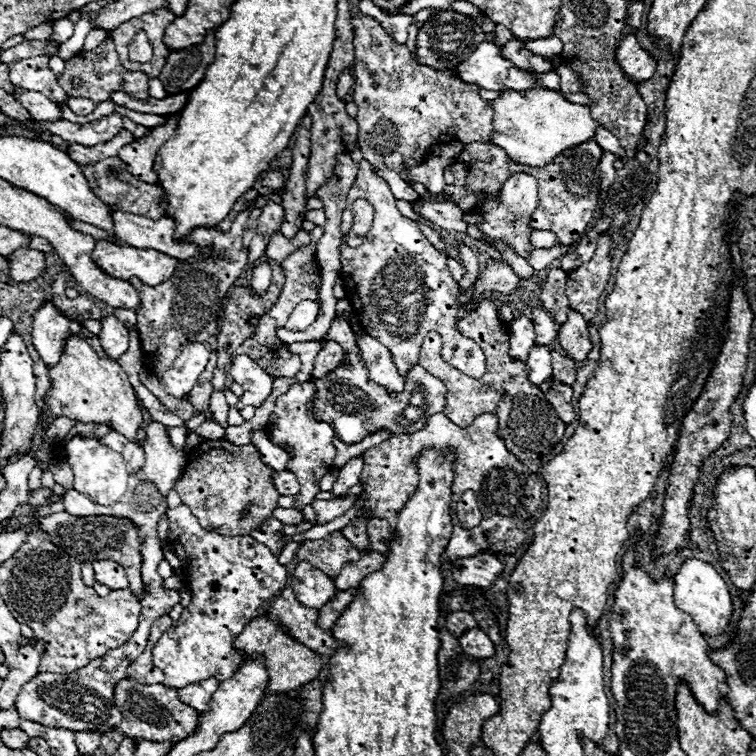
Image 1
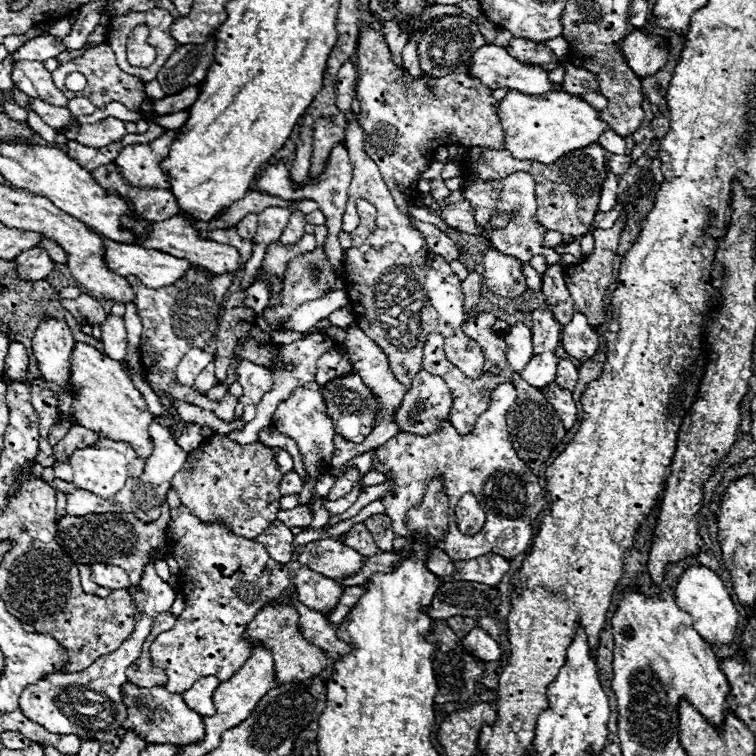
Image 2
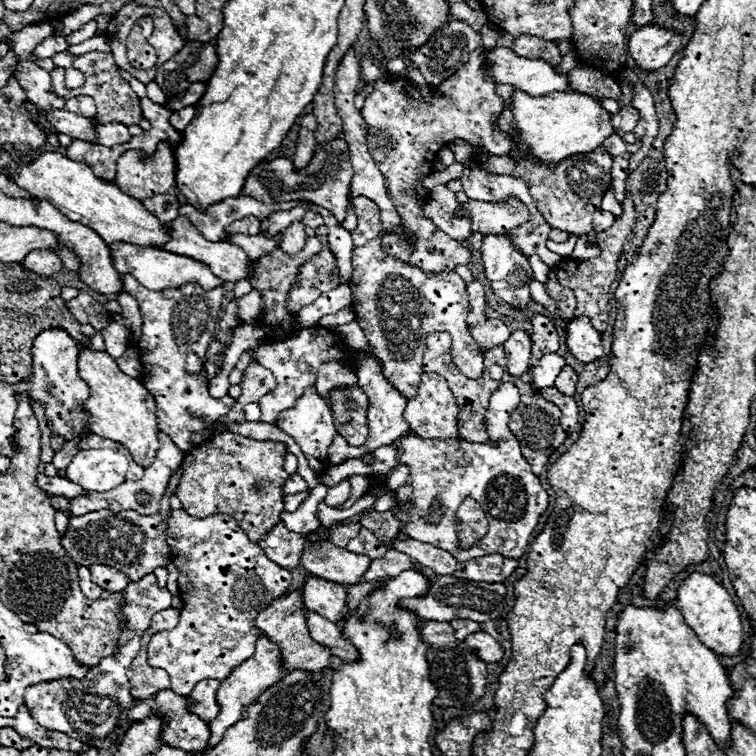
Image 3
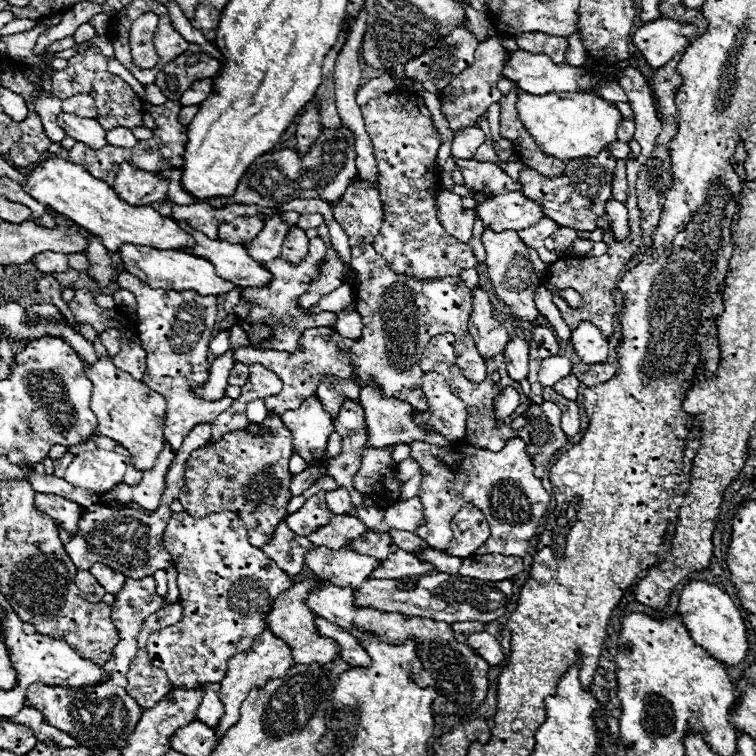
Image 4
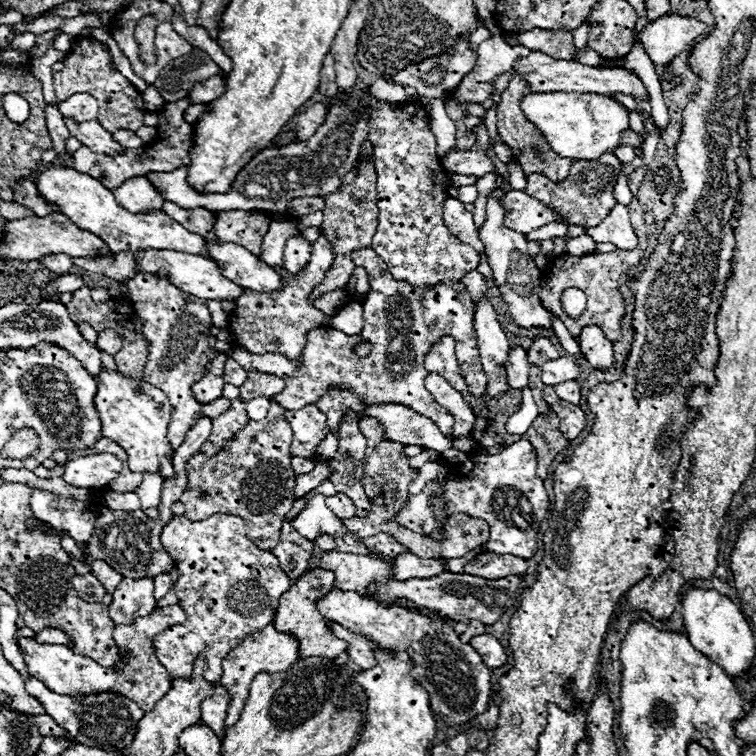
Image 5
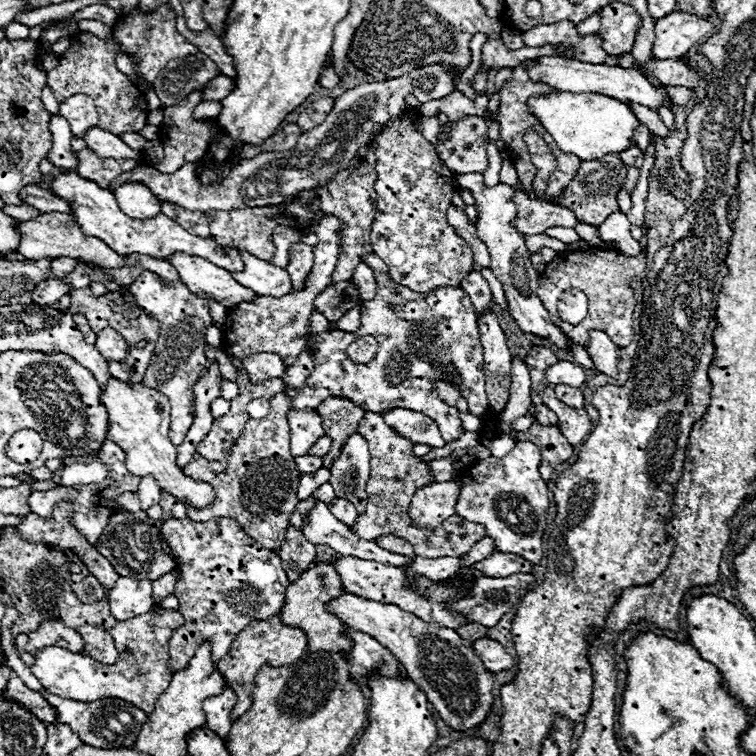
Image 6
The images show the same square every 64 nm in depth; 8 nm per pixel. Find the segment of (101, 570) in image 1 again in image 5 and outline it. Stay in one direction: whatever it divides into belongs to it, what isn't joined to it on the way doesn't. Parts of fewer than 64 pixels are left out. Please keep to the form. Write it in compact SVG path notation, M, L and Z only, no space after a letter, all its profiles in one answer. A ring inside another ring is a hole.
M94 560L90 566L90 574L94 574L102 582L102 586L106 588L108 594L112 594L122 580L122 576L114 568L110 568L104 560Z

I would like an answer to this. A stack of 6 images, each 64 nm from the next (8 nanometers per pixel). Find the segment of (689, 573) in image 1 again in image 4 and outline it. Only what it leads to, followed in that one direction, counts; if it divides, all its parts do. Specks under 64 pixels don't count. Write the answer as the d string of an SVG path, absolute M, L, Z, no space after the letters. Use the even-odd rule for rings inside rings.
M692 580L688 586L684 586L680 594L678 612L694 644L700 644L700 648L704 648L710 656L716 656L716 660L722 660L722 664L728 664L728 666L736 666L746 658L748 654L746 626L740 610L724 590L706 582Z

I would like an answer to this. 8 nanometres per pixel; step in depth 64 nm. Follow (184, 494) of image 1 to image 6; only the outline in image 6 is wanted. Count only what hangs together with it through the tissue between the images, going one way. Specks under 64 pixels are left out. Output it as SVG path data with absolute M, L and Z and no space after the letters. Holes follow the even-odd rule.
M306 344L304 352L300 354L300 360L292 364L284 372L284 376L280 376L284 380L284 390L270 400L270 412L260 420L248 420L240 440L236 440L232 452L222 462L210 462L200 454L192 456L188 466L184 466L184 472L194 480L210 482L216 490L216 502L212 508L188 508L188 518L210 520L212 516L228 516L230 520L236 520L244 528L244 532L264 548L276 550L284 544L286 530L290 526L290 516L296 504L300 502L296 496L300 472L294 462L294 456L290 454L290 426L286 414L292 406L286 396L286 390L296 388L296 392L300 392L300 388L304 388L306 384L306 378L312 374L314 364L314 348Z

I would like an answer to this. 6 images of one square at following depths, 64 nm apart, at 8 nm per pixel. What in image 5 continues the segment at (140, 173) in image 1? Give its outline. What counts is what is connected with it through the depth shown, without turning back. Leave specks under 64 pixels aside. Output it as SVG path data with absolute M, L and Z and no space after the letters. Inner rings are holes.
M144 176L128 178L112 192L116 196L116 202L122 208L128 208L128 212L154 212L160 210L164 204L164 198Z

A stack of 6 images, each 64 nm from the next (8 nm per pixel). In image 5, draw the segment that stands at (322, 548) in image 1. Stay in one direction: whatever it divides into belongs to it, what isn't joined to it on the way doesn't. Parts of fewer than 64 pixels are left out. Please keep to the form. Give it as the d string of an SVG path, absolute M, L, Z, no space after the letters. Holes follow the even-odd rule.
M328 552L318 562L320 568L332 570L336 576L336 588L352 590L364 596L368 592L368 584L388 584L388 580L396 580L392 576L392 566L384 564L378 558L358 556L348 552Z

